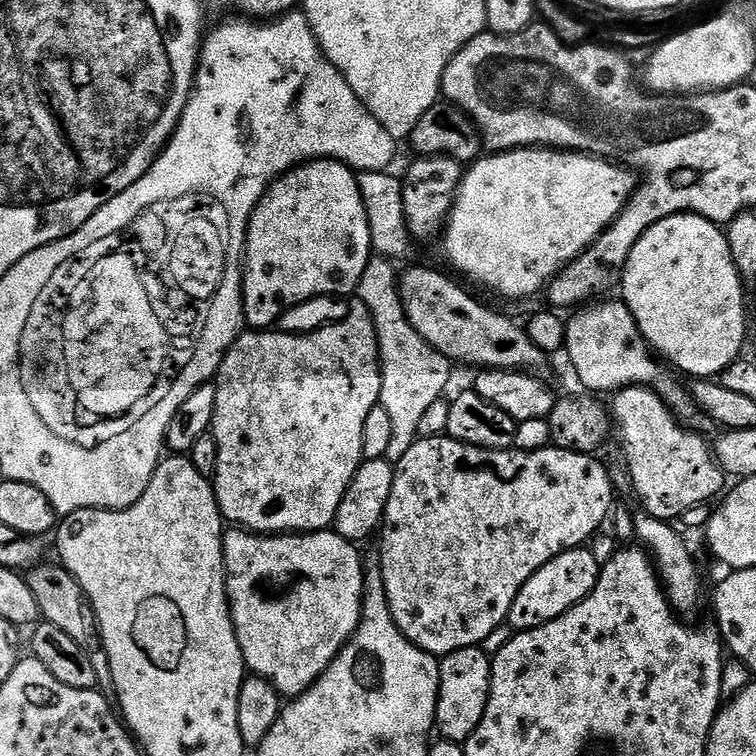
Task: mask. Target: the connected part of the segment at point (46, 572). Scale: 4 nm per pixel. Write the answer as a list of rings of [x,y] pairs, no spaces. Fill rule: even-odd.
[[[56,562],[47,564],[31,569],[30,575],[27,577],[28,586],[33,591],[34,598],[37,599],[40,607],[41,617],[47,623],[58,626],[58,630],[70,634],[70,638],[74,638],[74,642],[78,642],[78,646],[90,658],[90,666],[94,666],[97,685],[103,691],[111,691],[113,684],[110,658],[106,654],[100,638],[100,624],[96,621],[96,612],[89,604],[87,596],[84,595],[82,586],[74,576],[68,573],[67,568]]]

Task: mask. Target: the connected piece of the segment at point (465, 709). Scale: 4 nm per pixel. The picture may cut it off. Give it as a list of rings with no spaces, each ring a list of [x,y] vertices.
[[[483,647],[454,650],[440,660],[440,689],[436,703],[435,731],[452,744],[463,745],[478,730],[486,714],[492,681],[492,662]]]

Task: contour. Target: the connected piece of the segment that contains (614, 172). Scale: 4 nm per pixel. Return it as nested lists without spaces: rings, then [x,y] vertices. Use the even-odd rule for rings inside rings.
[[[533,146],[485,155],[465,171],[464,181],[456,192],[452,214],[442,233],[444,256],[453,273],[461,272],[500,296],[524,300],[539,292],[541,295],[573,260],[589,251],[593,242],[615,223],[637,187],[635,171],[619,162],[582,152]]]

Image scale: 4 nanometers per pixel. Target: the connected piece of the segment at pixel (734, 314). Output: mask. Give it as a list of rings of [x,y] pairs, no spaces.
[[[680,212],[676,216],[671,216],[654,226],[650,226],[650,230],[646,230],[646,234],[642,234],[642,238],[638,238],[638,242],[624,267],[622,301],[629,308],[633,318],[636,319],[637,326],[639,326],[640,332],[648,344],[657,353],[660,351],[674,367],[689,372],[689,377],[692,378],[716,378],[741,359],[743,353],[740,351],[743,350],[744,339],[748,336],[748,312],[744,309],[744,288],[746,288],[746,284],[745,281],[741,280],[738,270],[734,266],[734,258],[730,254],[727,235],[704,216],[697,216],[695,212]]]

